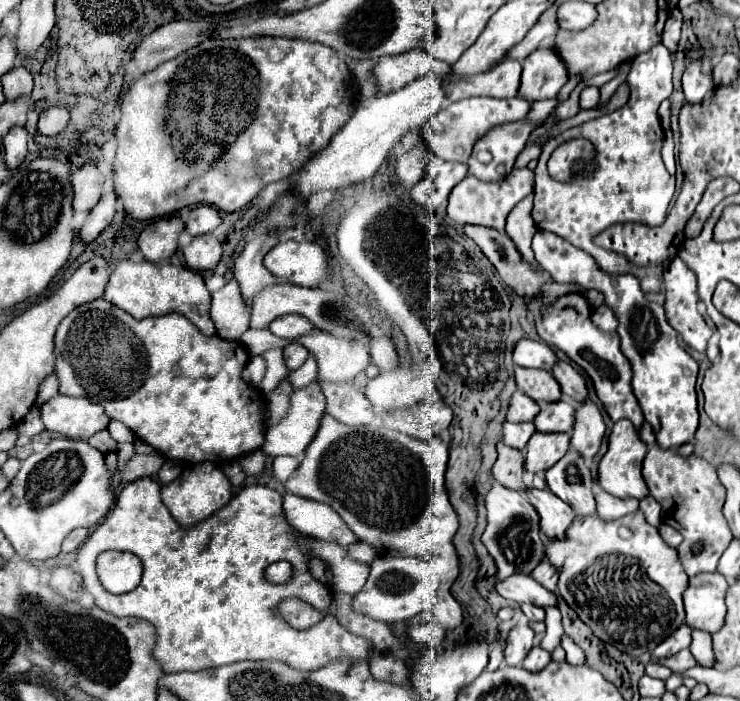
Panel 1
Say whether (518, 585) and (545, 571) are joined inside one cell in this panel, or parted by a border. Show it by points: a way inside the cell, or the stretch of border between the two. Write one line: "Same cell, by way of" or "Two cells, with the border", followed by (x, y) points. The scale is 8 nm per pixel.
Two cells, with the border (531, 575), (537, 582), (539, 582), (539, 584), (545, 586), (545, 588), (552, 589), (552, 591), (557, 591)

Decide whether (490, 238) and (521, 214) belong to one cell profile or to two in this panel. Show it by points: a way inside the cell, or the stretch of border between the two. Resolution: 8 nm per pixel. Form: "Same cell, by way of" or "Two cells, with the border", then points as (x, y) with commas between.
Two cells, with the border (505, 231), (513, 240), (515, 246), (517, 246), (521, 256), (529, 264), (538, 265)

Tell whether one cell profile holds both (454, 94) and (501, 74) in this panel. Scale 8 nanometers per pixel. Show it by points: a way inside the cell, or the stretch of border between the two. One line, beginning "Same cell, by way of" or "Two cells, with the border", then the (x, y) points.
Same cell, by way of (476, 90)

